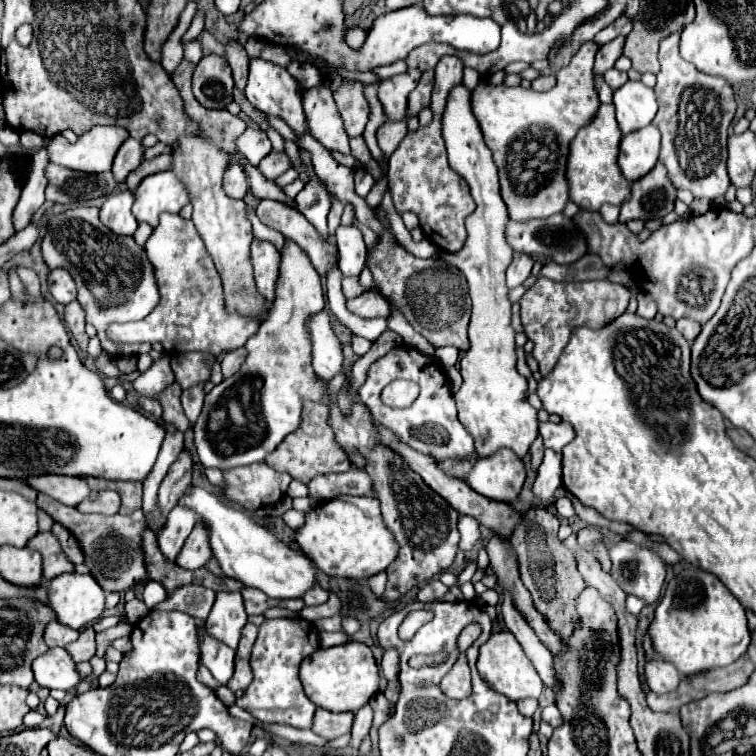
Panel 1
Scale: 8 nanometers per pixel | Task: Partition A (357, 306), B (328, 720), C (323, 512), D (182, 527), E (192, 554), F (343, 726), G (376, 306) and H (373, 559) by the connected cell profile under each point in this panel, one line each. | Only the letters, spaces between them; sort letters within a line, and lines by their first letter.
A G
B F
C H
D
E

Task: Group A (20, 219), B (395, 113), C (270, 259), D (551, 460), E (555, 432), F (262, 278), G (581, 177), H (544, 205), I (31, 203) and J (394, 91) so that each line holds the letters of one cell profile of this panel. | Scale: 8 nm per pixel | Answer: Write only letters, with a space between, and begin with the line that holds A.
A I
B J
C F
D
E
G
H

